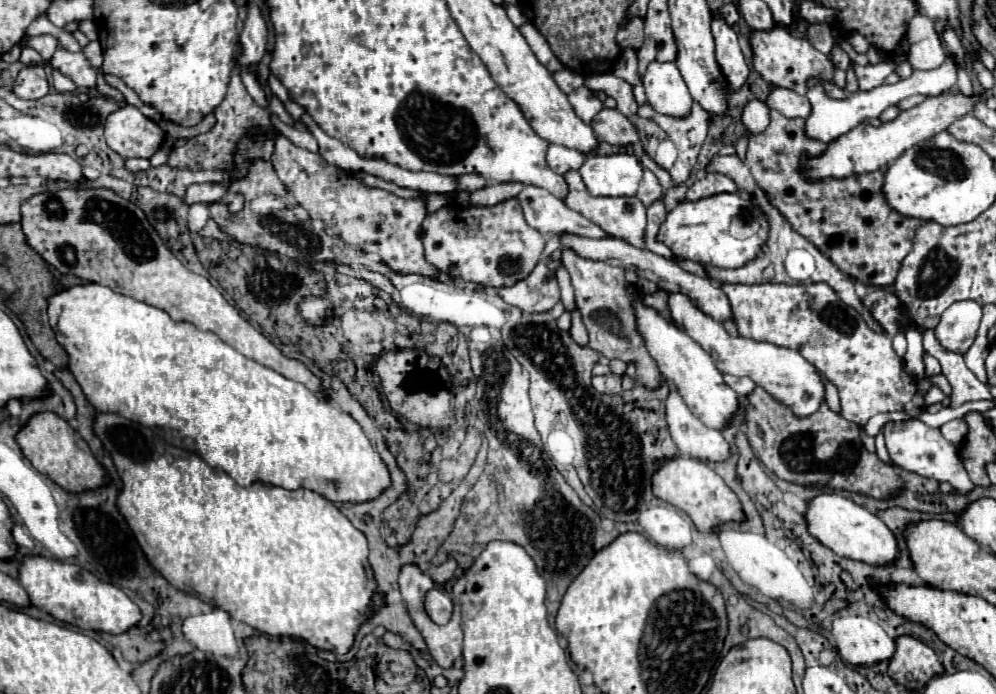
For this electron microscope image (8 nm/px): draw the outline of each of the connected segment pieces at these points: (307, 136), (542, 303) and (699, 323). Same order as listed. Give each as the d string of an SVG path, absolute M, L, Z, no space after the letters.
M272 114L272 122L274 122L274 126L280 130L282 136L286 136L288 140L292 140L292 142L298 144L300 148L306 148L306 150L310 150L310 152L318 152L318 144L316 144L316 140L314 140L314 136L312 136L310 132L300 132L300 130L296 130L296 128L280 122L274 114Z
M538 262L526 280L520 280L510 288L500 288L498 292L508 304L526 312L548 312L556 302L560 302L556 274L548 270L544 262Z
M668 294L668 306L670 306L670 314L672 320L680 326L684 326L684 332L694 338L712 358L716 368L722 374L732 374L732 376L748 376L756 382L756 386L764 388L766 392L770 392L770 396L774 396L774 400L778 400L780 404L786 404L796 416L810 416L814 414L820 404L824 402L824 378L818 374L816 366L812 366L800 352L790 350L790 348L782 348L770 342L756 342L744 336L730 336L724 326L716 320L712 320L710 316L706 316L704 312L700 312L688 296L684 294Z

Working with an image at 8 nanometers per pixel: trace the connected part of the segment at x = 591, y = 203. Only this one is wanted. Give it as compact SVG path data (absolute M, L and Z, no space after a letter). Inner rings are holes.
M566 172L564 174L564 180L568 184L568 194L566 194L566 200L564 204L570 208L570 210L576 210L578 214L582 214L584 218L592 220L594 224L598 224L600 228L604 228L610 236L614 238L620 238L636 248L644 248L644 228L646 228L646 206L636 198L596 198L596 196L590 196L580 174L578 172Z

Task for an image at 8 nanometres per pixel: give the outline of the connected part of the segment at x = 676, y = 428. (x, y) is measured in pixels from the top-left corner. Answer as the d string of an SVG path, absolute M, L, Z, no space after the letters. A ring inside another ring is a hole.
M670 388L666 400L666 418L672 440L676 442L682 456L692 456L706 462L722 462L730 458L730 444L722 432L706 428L684 404L676 388Z

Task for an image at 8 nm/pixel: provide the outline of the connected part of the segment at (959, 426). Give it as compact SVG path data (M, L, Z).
M950 420L940 430L942 430L942 436L946 436L946 440L950 440L950 444L962 442L964 436L968 434L968 426L964 420Z

